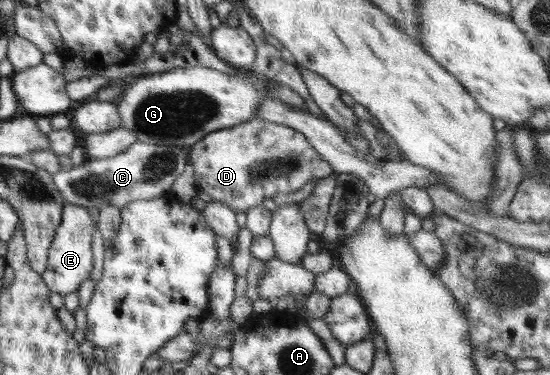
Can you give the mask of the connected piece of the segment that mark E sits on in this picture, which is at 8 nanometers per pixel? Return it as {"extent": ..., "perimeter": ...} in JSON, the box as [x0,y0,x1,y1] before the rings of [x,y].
{"extent":[41,201,95,294],"perimeter":[[[65,201],[62,208],[62,219],[60,226],[56,229],[48,256],[47,267],[41,273],[42,280],[52,293],[70,294],[78,290],[78,287],[86,278],[89,278],[93,269],[92,239],[95,231],[92,216],[82,206],[75,206]]]}

